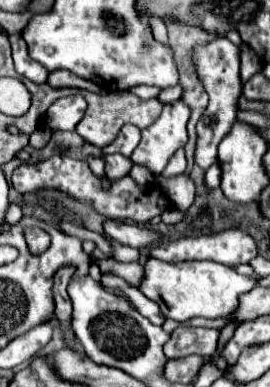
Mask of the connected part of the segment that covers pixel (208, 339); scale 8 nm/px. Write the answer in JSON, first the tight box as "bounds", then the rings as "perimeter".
{"bounds":[163,325,219,359],"perimeter":[[[179,325],[171,333],[171,339],[165,343],[163,351],[167,359],[177,359],[187,355],[211,357],[217,351],[217,341],[219,341],[219,329],[193,329]]]}

